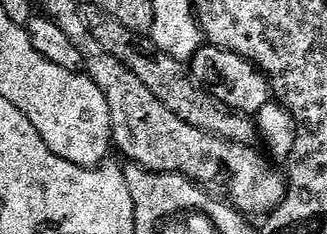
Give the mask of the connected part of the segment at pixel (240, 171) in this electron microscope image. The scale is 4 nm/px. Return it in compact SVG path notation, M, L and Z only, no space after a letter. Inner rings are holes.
M74 19L73 28L75 30L68 31L69 40L81 53L87 76L91 77L101 88L109 104L114 147L117 150L120 149L129 159L133 160L134 165L154 174L172 173L181 175L191 182L196 180L199 183L197 185L216 190L218 195L226 197L230 203L239 208L242 214L251 218L254 216L268 217L282 204L287 195L288 177L284 171L282 173L279 169L271 166L268 160L255 150L254 145L230 141L228 138L207 133L196 126L187 124L166 108L163 102L132 70L121 64L116 57L105 52L101 44L91 35L88 25L84 25L83 21L79 19Z

